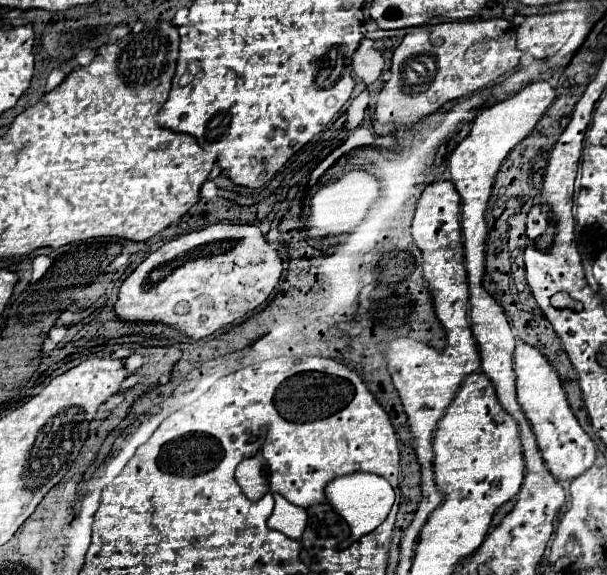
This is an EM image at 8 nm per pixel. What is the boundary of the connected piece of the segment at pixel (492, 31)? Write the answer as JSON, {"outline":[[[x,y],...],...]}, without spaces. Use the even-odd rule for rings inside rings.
{"outline":[[[500,17],[420,25],[412,29],[394,51],[392,77],[378,95],[376,121],[396,121],[410,127],[446,101],[470,95],[494,83],[518,65],[520,55],[522,51],[516,47],[514,25]]]}

